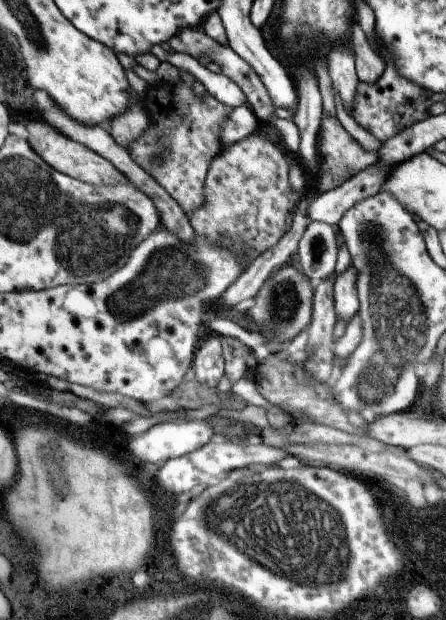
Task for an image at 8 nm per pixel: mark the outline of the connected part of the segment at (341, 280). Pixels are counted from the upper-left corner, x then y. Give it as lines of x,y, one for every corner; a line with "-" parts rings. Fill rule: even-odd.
351,263
341,273
336,275
334,279
333,303
334,312
336,313
336,319
343,319
346,323
351,319
353,314
358,311
358,293
356,290
356,273

